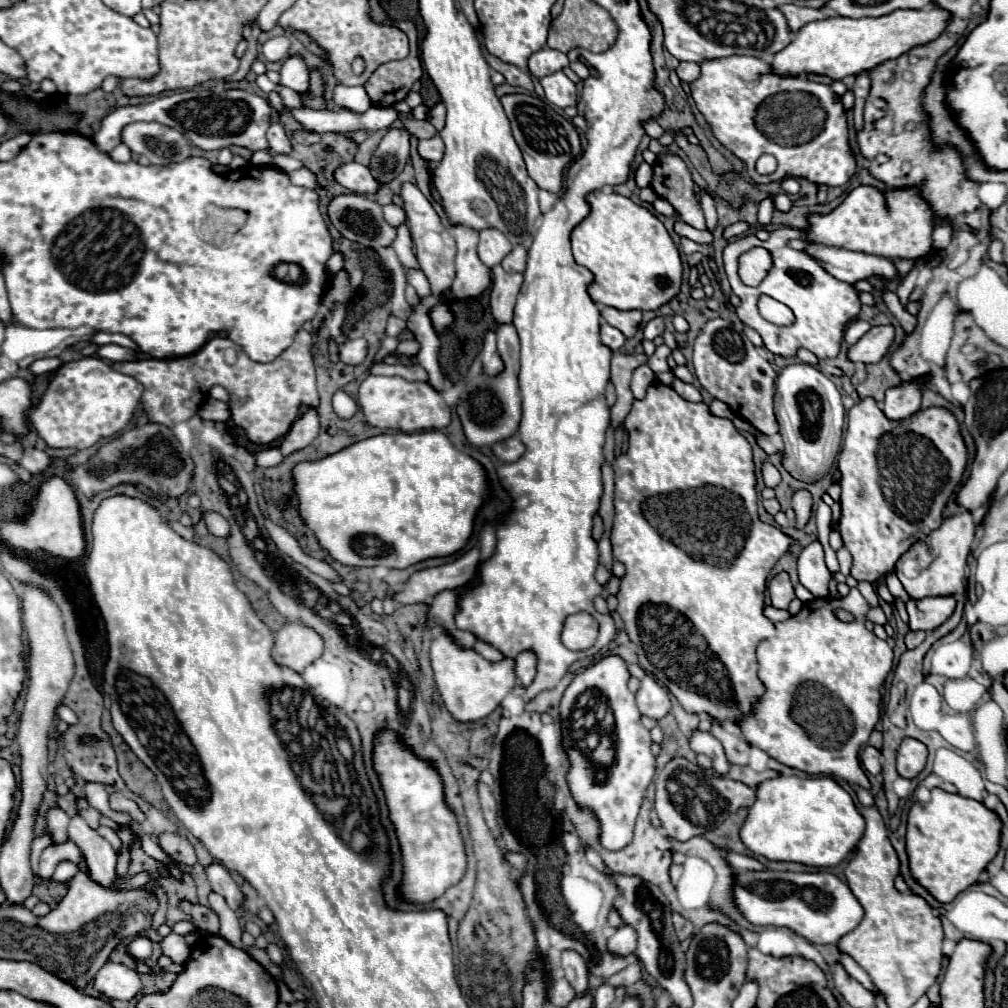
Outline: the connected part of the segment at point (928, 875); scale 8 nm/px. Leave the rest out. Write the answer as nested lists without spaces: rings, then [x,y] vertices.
[[[933,788],[931,800],[925,804],[915,802],[907,814],[905,850],[911,876],[937,902],[947,904],[977,882],[979,874],[999,850],[999,836],[1001,820],[995,812],[971,798]]]

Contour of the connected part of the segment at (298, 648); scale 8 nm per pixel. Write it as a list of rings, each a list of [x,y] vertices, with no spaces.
[[[289,622],[277,632],[277,642],[273,646],[271,658],[279,666],[287,666],[295,672],[303,672],[323,654],[321,636],[301,624]]]

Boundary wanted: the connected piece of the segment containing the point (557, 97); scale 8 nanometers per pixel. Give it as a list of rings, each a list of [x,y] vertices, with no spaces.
[[[561,70],[541,78],[539,82],[541,82],[543,90],[545,90],[545,98],[551,104],[555,104],[559,108],[567,108],[567,106],[577,104],[577,88]]]

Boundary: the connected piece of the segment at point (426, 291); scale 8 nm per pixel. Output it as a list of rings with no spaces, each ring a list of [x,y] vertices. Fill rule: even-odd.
[[[407,270],[407,282],[414,287],[420,298],[431,295],[429,282],[421,270]]]

